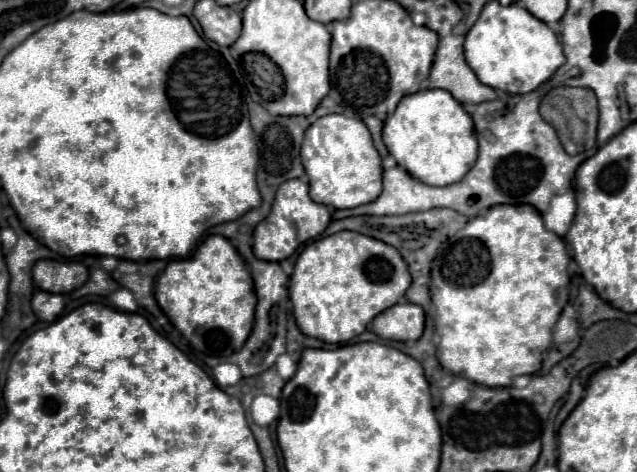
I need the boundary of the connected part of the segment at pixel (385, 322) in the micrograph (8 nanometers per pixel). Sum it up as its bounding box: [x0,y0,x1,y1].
[371,302,423,340]

